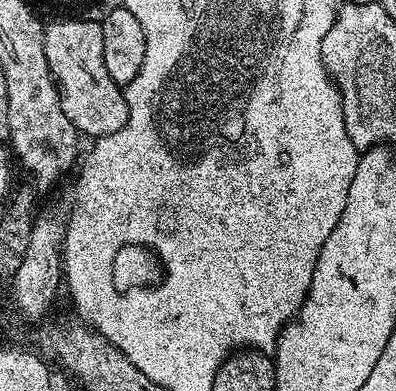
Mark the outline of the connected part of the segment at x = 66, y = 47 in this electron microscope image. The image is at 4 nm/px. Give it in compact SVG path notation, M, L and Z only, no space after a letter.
M98 19L55 20L44 27L43 41L49 70L59 88L61 110L76 132L90 138L117 134L129 118L129 106L124 89L105 70L102 23Z

